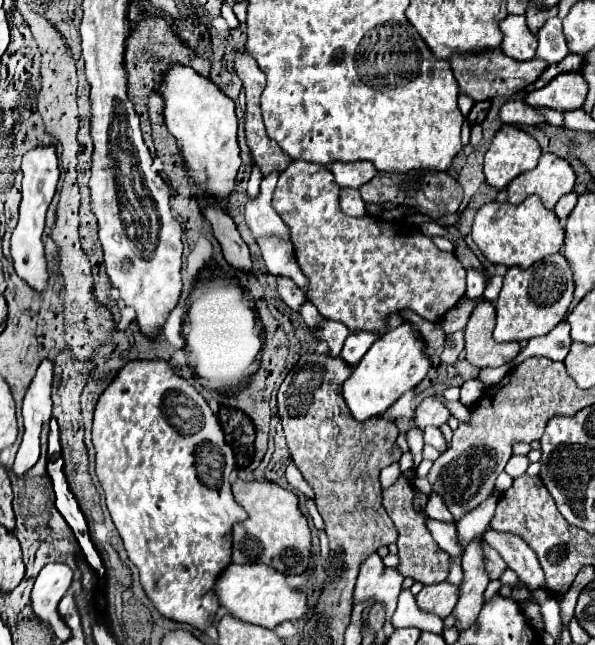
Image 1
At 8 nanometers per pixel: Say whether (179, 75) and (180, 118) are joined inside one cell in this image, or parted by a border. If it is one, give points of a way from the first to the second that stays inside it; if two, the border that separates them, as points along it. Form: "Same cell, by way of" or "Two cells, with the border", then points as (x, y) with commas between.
Same cell, by way of (187, 98)

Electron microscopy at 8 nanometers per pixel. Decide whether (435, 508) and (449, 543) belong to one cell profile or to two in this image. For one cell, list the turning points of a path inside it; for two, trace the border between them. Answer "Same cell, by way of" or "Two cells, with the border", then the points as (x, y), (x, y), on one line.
Two cells, with the border (427, 519), (436, 519), (447, 523), (454, 522)

